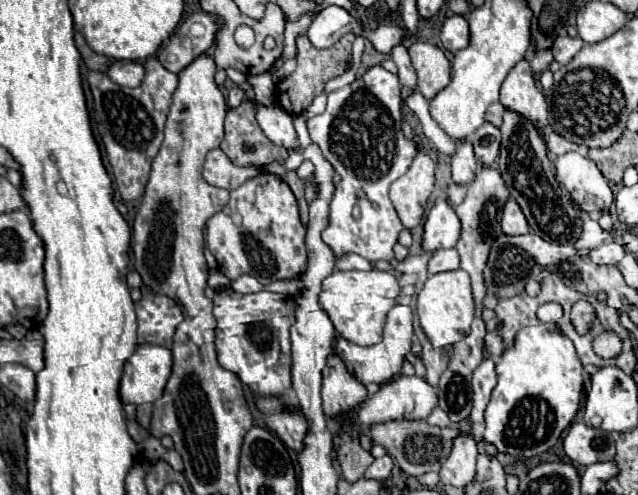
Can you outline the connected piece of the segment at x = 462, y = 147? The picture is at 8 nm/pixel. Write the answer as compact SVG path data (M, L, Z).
M467 139L457 141L457 149L451 159L451 173L455 183L471 183L477 173L477 159L473 153L473 145Z

